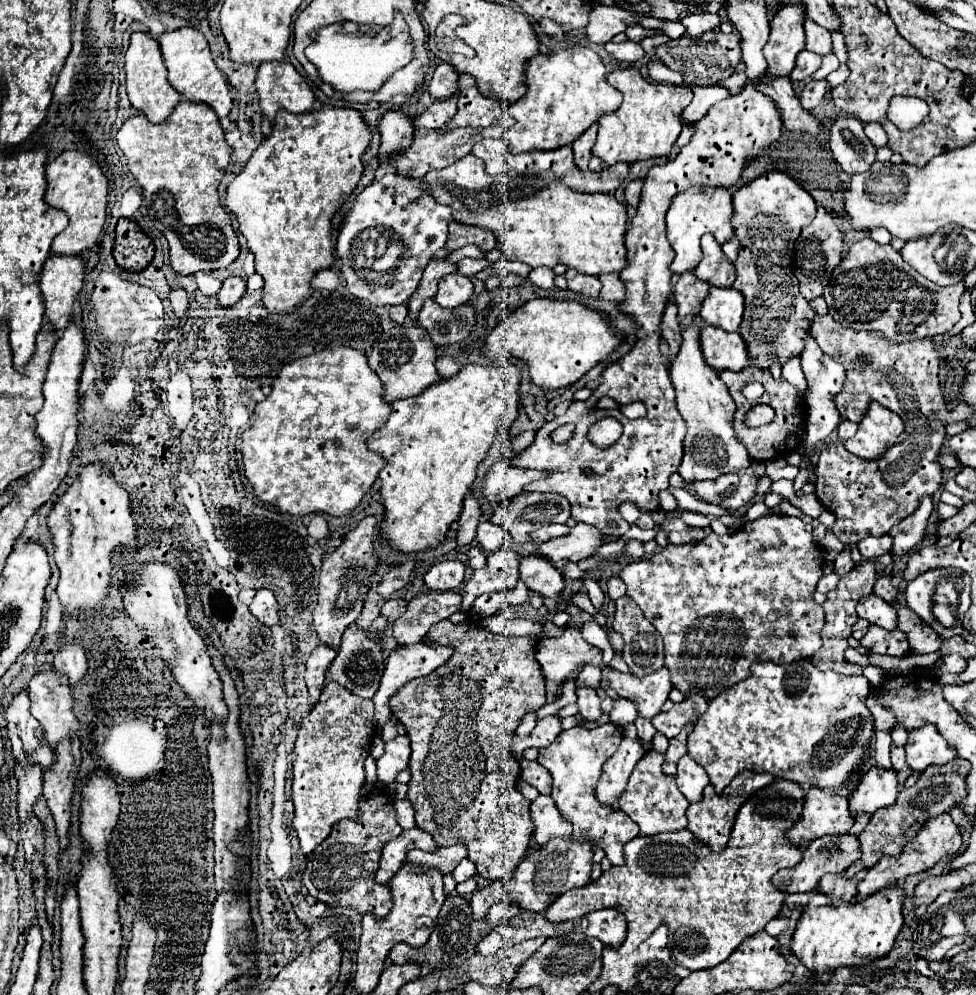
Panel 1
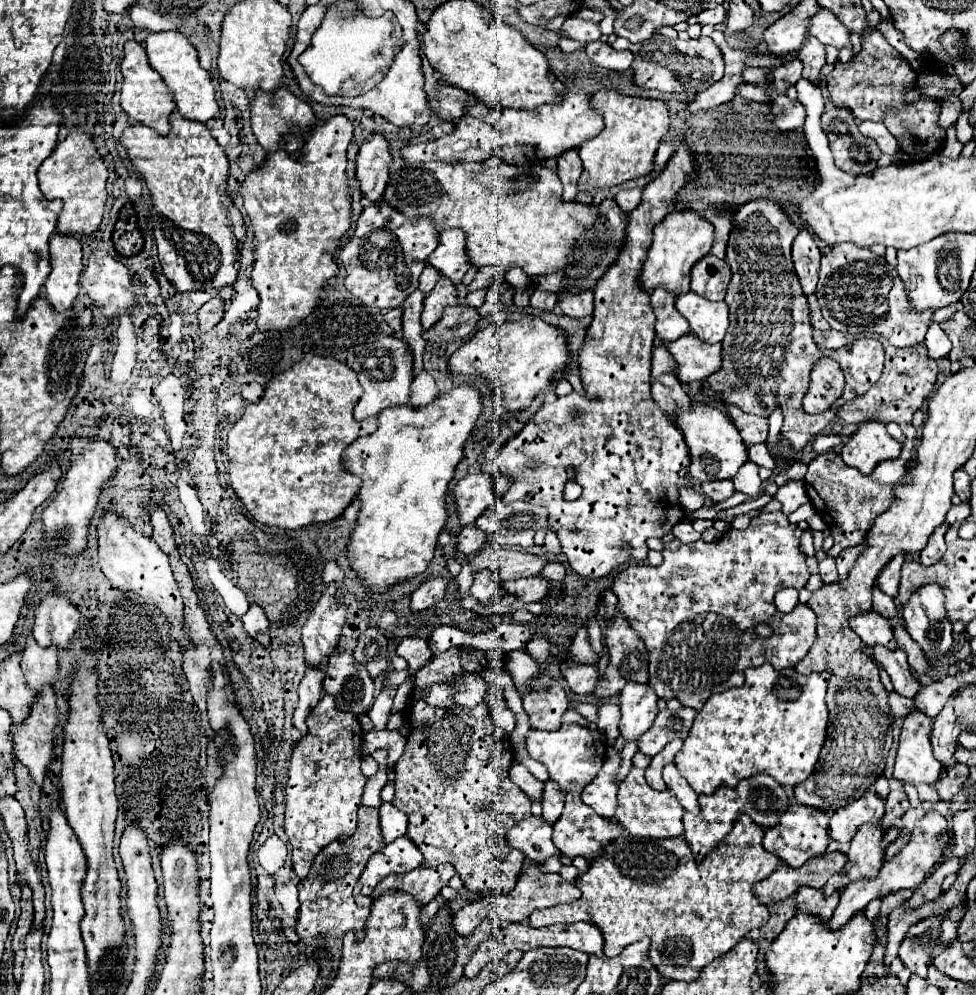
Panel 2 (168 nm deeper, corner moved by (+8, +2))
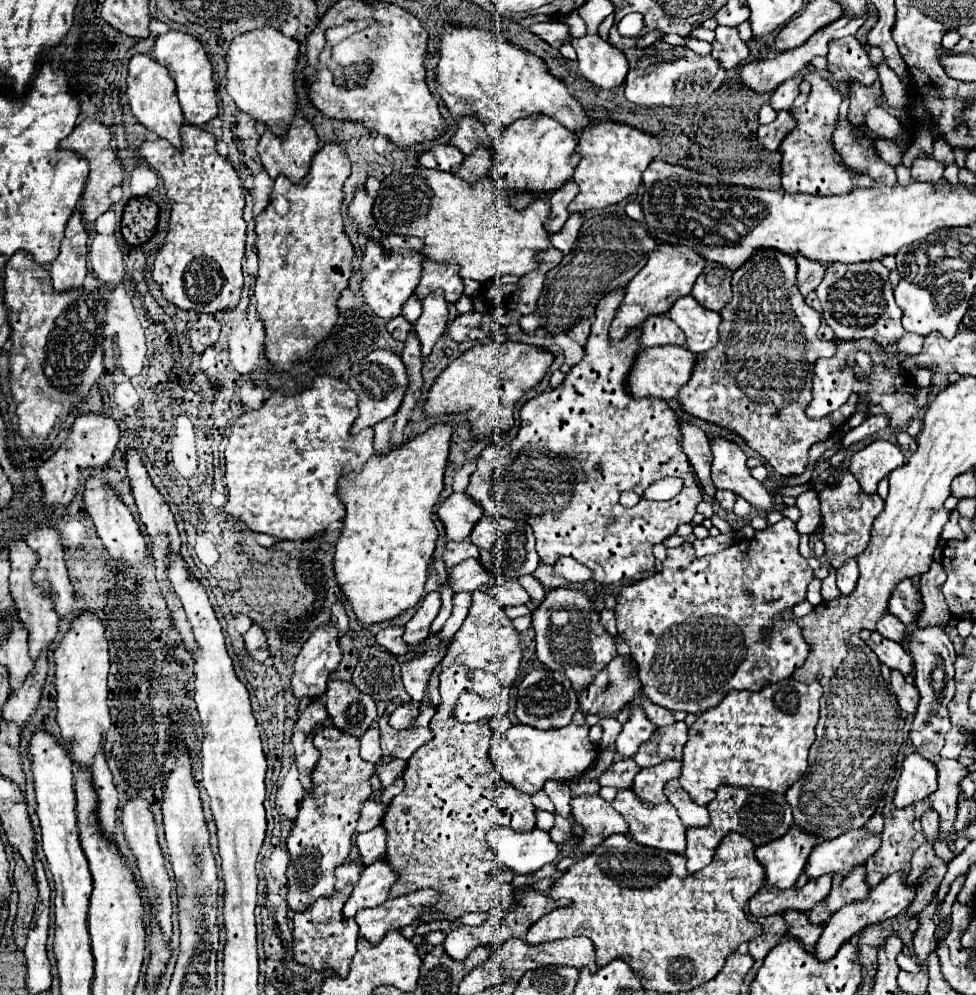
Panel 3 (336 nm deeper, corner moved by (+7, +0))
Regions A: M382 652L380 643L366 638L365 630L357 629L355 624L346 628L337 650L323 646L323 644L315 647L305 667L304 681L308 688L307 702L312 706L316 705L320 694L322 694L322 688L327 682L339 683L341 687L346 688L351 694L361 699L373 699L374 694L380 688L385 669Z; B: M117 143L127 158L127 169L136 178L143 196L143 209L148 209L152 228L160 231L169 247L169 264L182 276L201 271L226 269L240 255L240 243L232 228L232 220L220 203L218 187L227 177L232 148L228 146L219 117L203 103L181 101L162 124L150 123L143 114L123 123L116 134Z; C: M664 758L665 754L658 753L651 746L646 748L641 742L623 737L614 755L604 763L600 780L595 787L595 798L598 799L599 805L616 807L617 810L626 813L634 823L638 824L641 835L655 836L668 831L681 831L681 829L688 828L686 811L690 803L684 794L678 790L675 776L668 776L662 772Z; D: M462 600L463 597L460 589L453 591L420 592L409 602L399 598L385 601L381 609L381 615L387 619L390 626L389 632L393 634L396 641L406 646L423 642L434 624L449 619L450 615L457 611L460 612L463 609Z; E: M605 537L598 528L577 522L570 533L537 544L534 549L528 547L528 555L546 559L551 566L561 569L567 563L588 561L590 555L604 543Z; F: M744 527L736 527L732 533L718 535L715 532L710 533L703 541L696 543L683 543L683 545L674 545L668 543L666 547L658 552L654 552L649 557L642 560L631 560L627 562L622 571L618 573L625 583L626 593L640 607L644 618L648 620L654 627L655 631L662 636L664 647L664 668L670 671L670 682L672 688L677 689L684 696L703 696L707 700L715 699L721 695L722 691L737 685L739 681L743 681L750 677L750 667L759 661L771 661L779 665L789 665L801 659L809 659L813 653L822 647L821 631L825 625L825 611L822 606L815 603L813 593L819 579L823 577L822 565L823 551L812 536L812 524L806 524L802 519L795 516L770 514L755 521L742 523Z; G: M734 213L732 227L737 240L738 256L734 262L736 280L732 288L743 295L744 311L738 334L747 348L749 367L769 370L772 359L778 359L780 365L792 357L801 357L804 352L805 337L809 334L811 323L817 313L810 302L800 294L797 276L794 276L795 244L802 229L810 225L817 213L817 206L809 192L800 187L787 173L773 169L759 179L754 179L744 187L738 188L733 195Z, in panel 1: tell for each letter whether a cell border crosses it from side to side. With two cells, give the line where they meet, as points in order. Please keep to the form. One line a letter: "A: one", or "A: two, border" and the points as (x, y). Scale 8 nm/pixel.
A: two, border (337, 650), (333, 661), (324, 673), (324, 680), (326, 682)
B: one
C: two, border (646, 748), (629, 774), (626, 787), (617, 798), (616, 806)
D: two, border (407, 602), (405, 610), (390, 627)
E: one
F: one
G: one

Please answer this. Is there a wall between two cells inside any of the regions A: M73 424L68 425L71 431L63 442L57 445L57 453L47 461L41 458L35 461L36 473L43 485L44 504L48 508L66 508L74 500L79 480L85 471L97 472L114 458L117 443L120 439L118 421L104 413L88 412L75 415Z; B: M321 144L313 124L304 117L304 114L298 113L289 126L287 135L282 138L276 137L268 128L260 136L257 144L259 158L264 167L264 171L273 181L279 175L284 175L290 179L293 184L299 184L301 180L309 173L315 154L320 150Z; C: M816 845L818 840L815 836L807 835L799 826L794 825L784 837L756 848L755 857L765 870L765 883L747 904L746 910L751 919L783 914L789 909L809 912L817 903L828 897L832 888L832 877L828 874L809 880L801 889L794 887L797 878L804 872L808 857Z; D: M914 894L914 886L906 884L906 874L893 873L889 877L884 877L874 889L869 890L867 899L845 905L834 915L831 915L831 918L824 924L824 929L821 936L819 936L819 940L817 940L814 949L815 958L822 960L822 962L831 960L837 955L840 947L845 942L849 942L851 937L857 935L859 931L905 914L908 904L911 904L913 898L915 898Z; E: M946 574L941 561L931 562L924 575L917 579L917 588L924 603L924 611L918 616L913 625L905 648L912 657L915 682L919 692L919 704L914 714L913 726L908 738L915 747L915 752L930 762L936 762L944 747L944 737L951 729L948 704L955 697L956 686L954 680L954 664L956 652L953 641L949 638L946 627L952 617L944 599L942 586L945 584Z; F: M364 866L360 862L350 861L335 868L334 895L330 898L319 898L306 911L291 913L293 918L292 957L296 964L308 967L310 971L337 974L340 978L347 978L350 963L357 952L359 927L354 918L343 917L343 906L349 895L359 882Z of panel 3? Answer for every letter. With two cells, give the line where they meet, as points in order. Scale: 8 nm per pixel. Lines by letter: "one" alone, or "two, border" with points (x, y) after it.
A: one
B: one
C: two, border (764, 886), (779, 889), (793, 887)
D: one
E: two, border (915, 625), (920, 627), (938, 626), (945, 630)
F: one

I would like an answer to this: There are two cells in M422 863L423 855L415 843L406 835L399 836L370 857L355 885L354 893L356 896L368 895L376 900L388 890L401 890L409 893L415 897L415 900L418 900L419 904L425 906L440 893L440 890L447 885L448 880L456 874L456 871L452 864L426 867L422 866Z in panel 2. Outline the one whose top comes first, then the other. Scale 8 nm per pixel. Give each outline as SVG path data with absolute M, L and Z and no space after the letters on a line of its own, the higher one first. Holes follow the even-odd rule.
M399 836L395 841L374 853L366 868L362 870L355 885L354 893L371 896L380 882L392 873L407 873L421 867L423 855L408 836Z
M452 864L421 866L407 873L392 873L376 885L371 897L376 900L388 890L401 890L415 897L424 906L434 899L448 880L456 874Z

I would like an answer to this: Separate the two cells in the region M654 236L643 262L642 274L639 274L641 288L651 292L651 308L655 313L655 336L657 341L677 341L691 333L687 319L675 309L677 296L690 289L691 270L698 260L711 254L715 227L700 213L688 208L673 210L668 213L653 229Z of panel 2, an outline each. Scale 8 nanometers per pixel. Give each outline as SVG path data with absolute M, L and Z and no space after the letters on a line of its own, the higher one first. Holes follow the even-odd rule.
M688 208L673 210L668 213L653 229L654 236L648 250L646 261L643 262L639 284L647 292L654 288L665 288L675 296L681 296L690 289L691 270L698 260L711 254L715 227L700 213Z
M654 288L651 292L651 308L655 313L655 336L657 341L677 341L691 333L687 319L675 309L677 296L665 288Z

